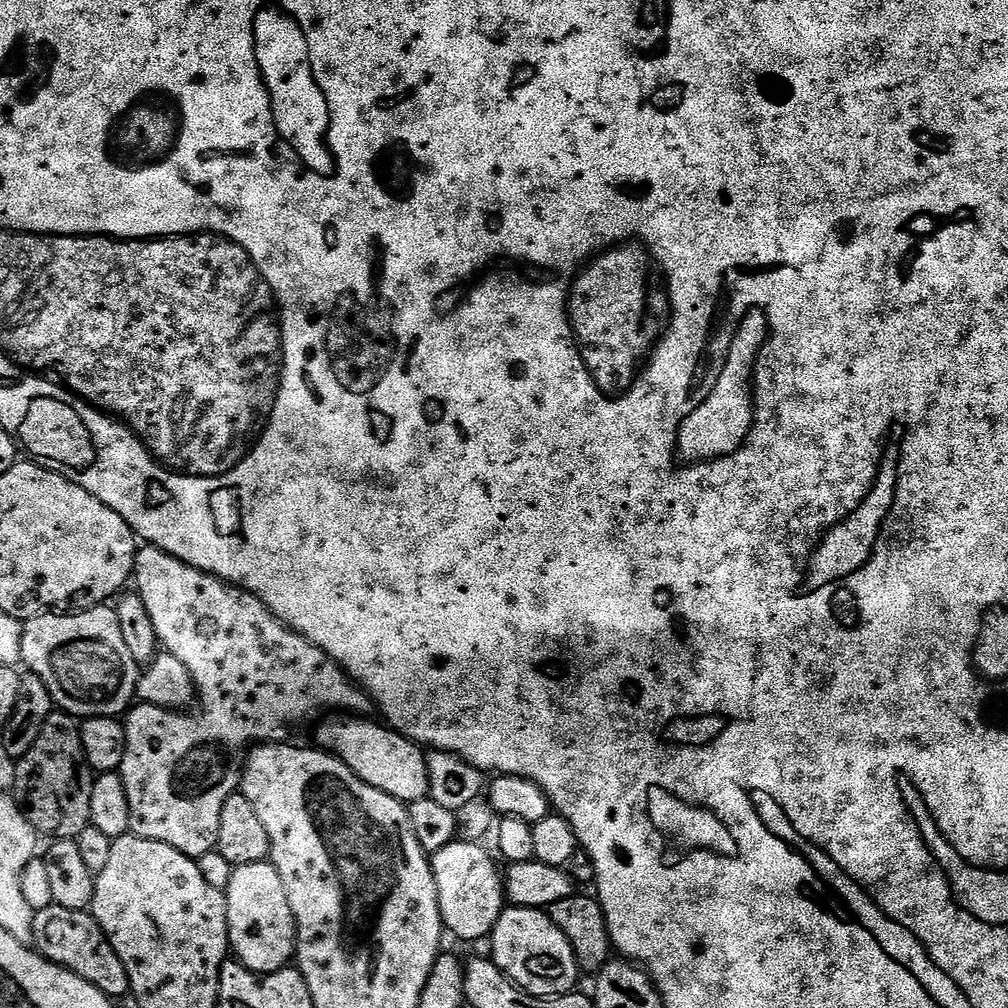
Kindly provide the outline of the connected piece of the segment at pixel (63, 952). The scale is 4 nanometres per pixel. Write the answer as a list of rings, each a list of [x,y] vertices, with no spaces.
[[[52,903],[49,908],[44,908],[33,915],[32,944],[41,956],[78,974],[108,996],[119,998],[119,996],[129,995],[126,966],[122,966],[122,958],[118,958],[114,946],[110,946],[102,926],[98,926],[91,911],[79,912]]]

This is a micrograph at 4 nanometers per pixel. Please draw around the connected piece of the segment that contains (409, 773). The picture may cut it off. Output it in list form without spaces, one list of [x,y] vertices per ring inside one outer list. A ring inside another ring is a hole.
[[[336,718],[328,720],[320,728],[321,749],[339,758],[355,776],[362,778],[374,790],[390,794],[406,806],[428,796],[430,778],[426,766],[426,752],[415,740],[409,740],[402,732],[394,732],[383,723],[375,724],[368,718]]]

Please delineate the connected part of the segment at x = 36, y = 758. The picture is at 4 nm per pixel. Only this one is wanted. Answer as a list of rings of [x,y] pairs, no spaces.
[[[54,710],[46,718],[46,726],[42,726],[42,734],[34,738],[34,746],[26,750],[21,760],[15,761],[16,781],[13,782],[11,791],[14,799],[24,812],[24,817],[32,823],[41,837],[48,836],[52,840],[75,840],[82,830],[86,830],[92,823],[90,814],[90,798],[94,773],[88,764],[88,759],[82,746],[80,733],[81,721],[66,712]]]

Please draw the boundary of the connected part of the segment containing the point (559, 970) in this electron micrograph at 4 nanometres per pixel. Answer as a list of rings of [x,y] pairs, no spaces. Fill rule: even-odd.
[[[505,907],[498,918],[498,922],[492,927],[490,943],[492,943],[491,959],[495,960],[496,965],[508,975],[509,980],[517,988],[524,989],[531,996],[564,996],[577,987],[578,965],[576,955],[566,938],[566,934],[562,934],[562,930],[558,930],[558,926],[547,911],[539,908]]]

